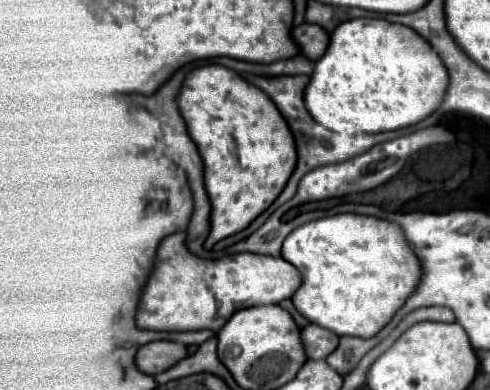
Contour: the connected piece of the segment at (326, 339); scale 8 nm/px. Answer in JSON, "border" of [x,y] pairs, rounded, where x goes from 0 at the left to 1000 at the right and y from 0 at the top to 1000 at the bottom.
{"border":[[[629,831],[616,846],[616,877],[624,887],[624,908],[629,918],[665,918],[669,908],[678,908],[678,897],[686,897],[690,887],[690,862],[678,856],[673,846],[661,846],[657,836],[645,831]]]}

